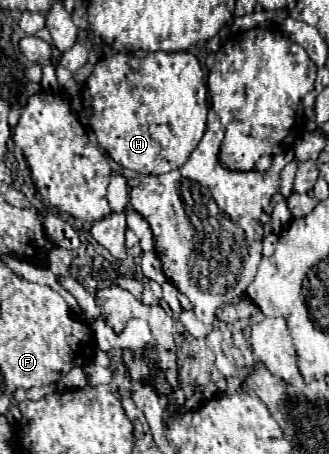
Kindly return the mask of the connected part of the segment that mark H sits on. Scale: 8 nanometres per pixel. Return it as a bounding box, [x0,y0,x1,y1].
[86,51,208,175]

